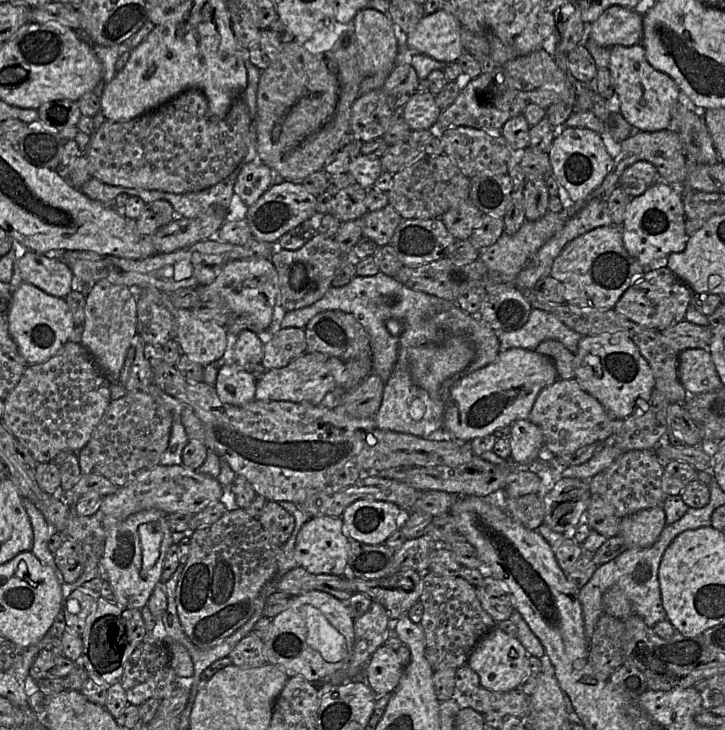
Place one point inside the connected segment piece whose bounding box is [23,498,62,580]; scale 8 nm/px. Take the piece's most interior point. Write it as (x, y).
(42, 531)

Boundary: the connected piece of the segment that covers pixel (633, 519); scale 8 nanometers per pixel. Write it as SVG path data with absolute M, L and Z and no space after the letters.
M662 507L638 511L621 519L619 536L623 537L629 548L647 548L660 537L666 526Z

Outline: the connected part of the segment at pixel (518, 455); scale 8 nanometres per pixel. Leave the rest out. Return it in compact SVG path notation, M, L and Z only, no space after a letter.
M529 419L516 420L511 424L511 457L521 465L530 465L538 461L539 453L544 448L541 429Z

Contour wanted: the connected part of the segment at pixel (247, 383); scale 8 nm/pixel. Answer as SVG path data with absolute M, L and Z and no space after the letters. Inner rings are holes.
M233 361L221 368L215 388L222 402L242 406L255 400L256 381L251 373Z

